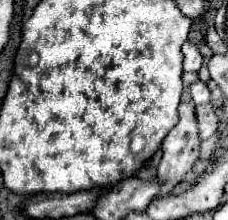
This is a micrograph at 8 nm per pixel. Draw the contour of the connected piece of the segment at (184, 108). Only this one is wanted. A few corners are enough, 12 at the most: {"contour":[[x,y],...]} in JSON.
{"contour":[[194,102],[162,140],[158,176],[166,196],[194,166],[200,136]]}

